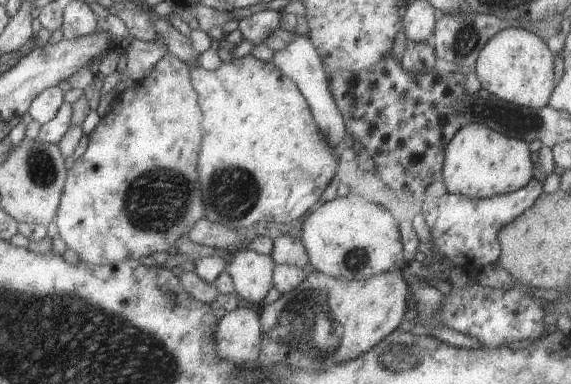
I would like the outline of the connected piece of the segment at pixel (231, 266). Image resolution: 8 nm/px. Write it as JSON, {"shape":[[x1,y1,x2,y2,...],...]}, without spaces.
{"shape":[[239,249,227,257,225,271,229,273,234,293,243,304,259,308,272,287,273,258,249,249]]}

